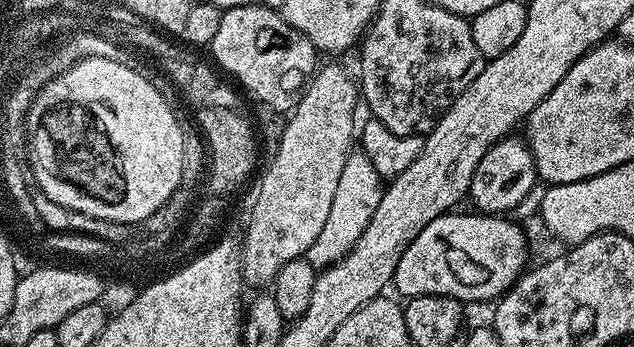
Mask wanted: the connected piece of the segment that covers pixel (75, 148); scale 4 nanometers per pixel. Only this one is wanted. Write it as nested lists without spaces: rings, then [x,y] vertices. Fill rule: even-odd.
[[[109,58],[77,62],[43,85],[28,112],[26,140],[26,163],[37,187],[57,206],[81,210],[81,214],[89,214],[89,218],[139,226],[154,217],[155,211],[179,189],[183,173],[183,134],[173,110],[134,67],[109,62]]]

